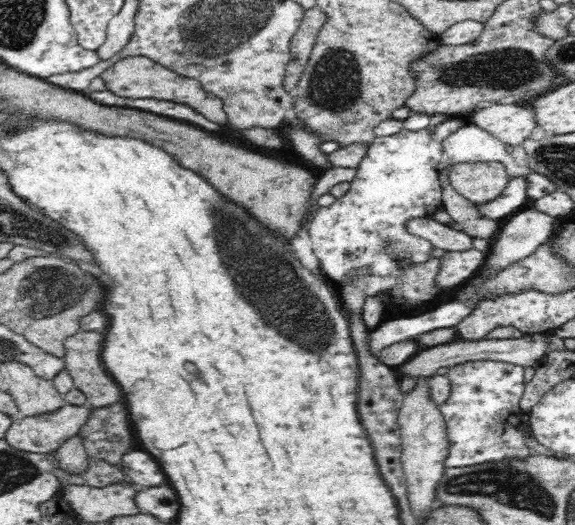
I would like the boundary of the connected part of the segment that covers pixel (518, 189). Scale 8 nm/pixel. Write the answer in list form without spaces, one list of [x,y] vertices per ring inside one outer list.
[[[528,176],[514,177],[508,183],[508,189],[489,204],[480,204],[481,213],[492,219],[507,219],[513,213],[526,208],[531,203],[528,195]]]

